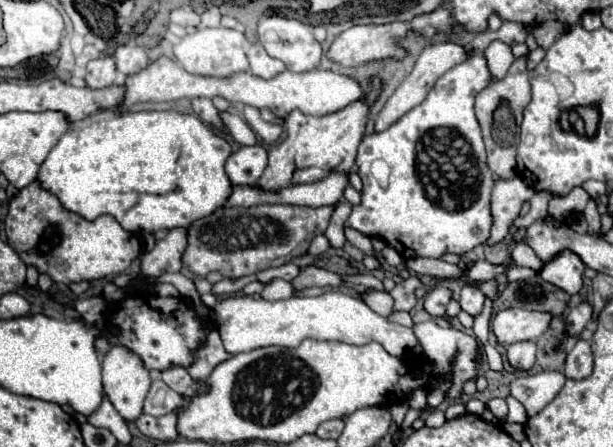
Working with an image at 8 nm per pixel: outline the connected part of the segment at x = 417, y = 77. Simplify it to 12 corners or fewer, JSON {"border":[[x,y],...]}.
{"border":[[435,42],[423,48],[375,120],[385,130],[423,102],[433,82],[471,58],[465,46]]}

